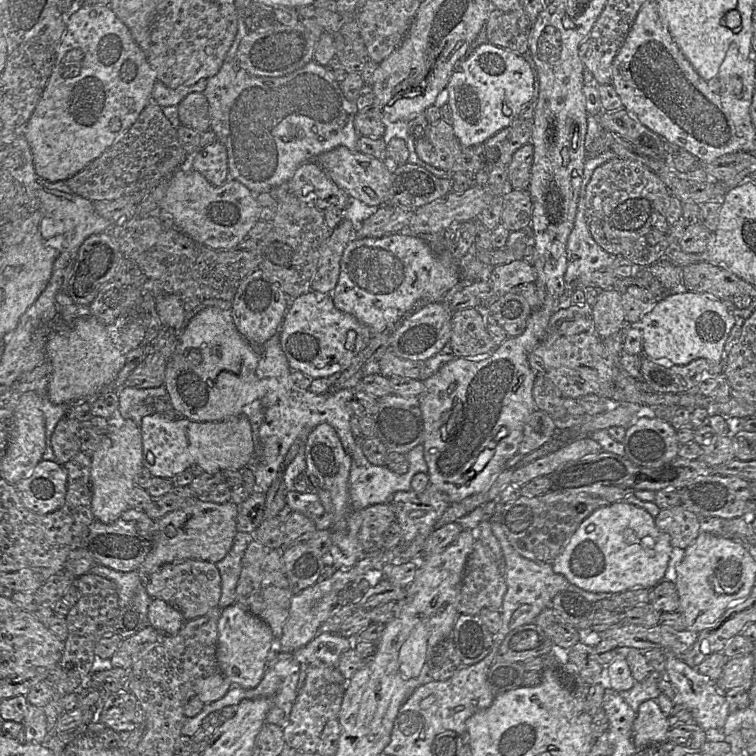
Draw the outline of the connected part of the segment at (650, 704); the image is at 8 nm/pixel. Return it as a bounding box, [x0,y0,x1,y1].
[632,700,668,749]

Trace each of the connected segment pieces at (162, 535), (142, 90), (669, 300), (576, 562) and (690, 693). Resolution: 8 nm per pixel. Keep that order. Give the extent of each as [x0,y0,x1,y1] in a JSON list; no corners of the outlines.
[[138,498,238,584],[25,5,156,182],[637,291,735,365],[552,500,672,593],[665,654,730,732]]

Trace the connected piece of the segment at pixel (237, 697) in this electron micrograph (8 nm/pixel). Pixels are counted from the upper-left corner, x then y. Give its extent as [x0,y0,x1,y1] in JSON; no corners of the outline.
[181,651,301,737]

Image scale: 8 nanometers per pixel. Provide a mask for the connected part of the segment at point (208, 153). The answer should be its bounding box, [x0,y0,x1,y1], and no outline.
[192,140,231,187]

